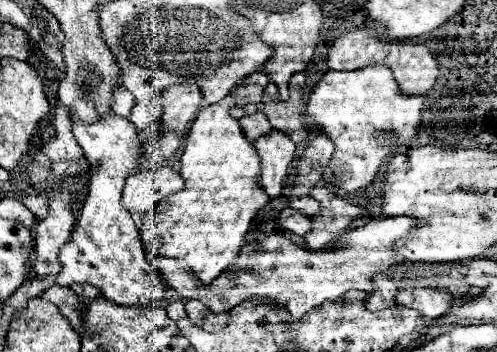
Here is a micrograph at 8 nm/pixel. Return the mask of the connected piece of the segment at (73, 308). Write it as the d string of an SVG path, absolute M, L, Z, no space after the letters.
M52 284L48 290L44 290L44 294L40 294L40 298L56 304L60 314L70 322L70 326L74 330L78 330L82 326L82 320L80 320L80 310L82 310L80 308L80 298L70 288Z

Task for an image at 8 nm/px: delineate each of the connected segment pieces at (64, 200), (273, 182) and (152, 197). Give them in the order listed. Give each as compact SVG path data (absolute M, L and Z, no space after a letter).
M58 188L50 194L50 214L36 226L36 264L34 272L38 276L52 276L60 272L58 252L72 234L76 222L72 214L72 192Z
M274 130L256 140L254 146L262 158L262 188L270 198L276 198L284 190L284 182L290 174L296 144L288 134Z
M142 170L126 180L122 194L122 204L126 206L126 210L148 214L158 206L160 200L162 194L156 188L156 170Z

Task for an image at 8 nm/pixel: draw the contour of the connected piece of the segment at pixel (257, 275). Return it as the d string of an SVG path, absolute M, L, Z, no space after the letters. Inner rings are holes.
M396 216L396 218L374 218L366 226L350 230L344 246L344 262L332 262L320 252L312 252L310 248L298 246L288 236L276 232L268 236L264 242L246 244L240 252L238 264L224 270L214 282L200 284L188 270L185 262L166 256L154 256L152 262L156 270L160 270L162 278L180 292L182 298L196 298L208 306L212 312L230 312L234 306L242 304L248 298L270 298L278 306L286 308L294 318L302 318L312 308L322 306L326 300L338 300L348 290L364 290L370 292L372 278L376 274L392 276L400 270L408 270L396 260L396 250L392 242L396 238L404 238L406 234L418 230L420 224L416 218ZM382 242L382 244L380 244ZM386 242L386 244L384 244ZM390 242L390 244L388 244Z

